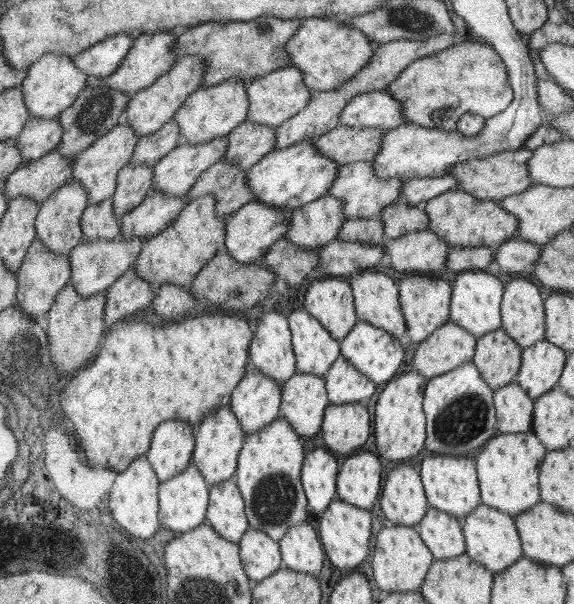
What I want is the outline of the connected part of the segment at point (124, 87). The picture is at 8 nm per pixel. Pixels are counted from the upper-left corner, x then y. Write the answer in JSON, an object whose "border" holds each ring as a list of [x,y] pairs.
{"border":[[[175,29],[169,32],[159,32],[153,35],[147,34],[134,38],[133,47],[130,49],[129,55],[126,56],[126,59],[118,67],[118,71],[107,77],[89,76],[87,86],[107,86],[128,94],[149,88],[158,80],[158,77],[169,72],[179,58],[174,51],[174,43],[178,40],[179,33],[180,30]]]}

